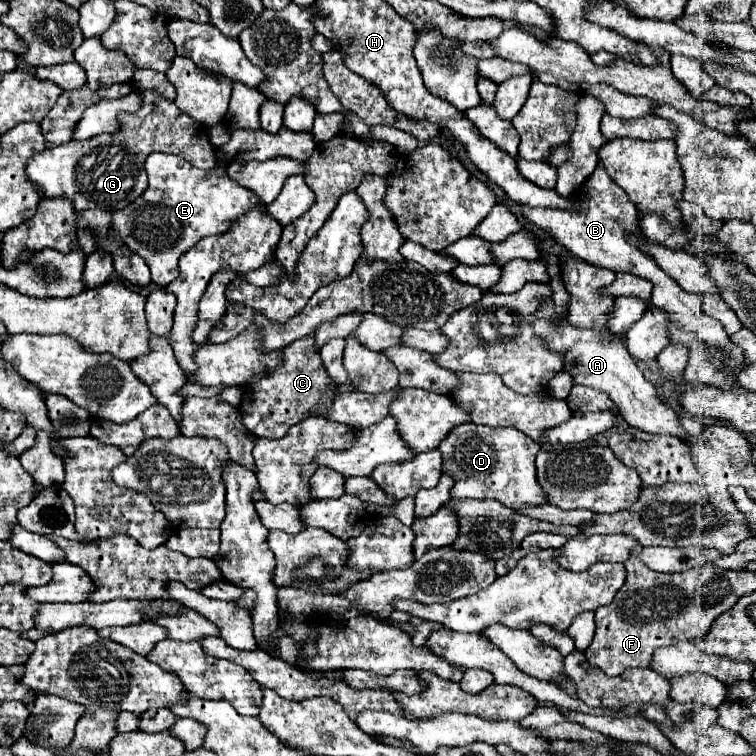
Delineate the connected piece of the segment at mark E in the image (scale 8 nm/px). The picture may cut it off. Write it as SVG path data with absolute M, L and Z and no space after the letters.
M152 152L144 164L148 172L148 190L134 200L128 208L112 212L112 228L120 234L122 242L138 252L150 272L152 282L168 286L178 276L178 258L206 236L218 236L230 230L230 222L248 214L250 210L266 212L266 206L254 192L238 186L228 178L224 166L200 170L180 156Z

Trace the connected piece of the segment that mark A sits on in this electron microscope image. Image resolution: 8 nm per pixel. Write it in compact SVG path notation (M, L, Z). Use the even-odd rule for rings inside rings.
M542 254L542 256L548 260L548 272L552 276L550 286L552 286L554 294L552 294L550 302L540 306L540 310L536 314L538 320L534 322L534 330L538 336L548 340L552 350L568 350L564 356L564 370L574 376L576 384L592 386L592 388L598 388L598 390L604 390L606 394L610 394L612 402L616 404L616 408L620 408L620 414L626 418L626 422L630 426L634 426L642 432L650 432L650 434L672 434L678 438L688 436L688 432L678 424L676 412L662 402L656 386L650 380L646 380L644 374L638 370L636 362L628 354L622 340L604 342L604 340L600 340L598 330L580 330L580 328L574 328L572 324L568 324L568 320L564 318L568 314L568 294L564 292L562 280L560 280L558 258L552 254ZM554 322L558 324L558 328L552 326Z

